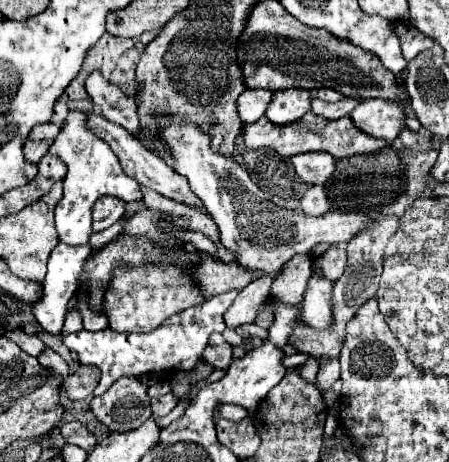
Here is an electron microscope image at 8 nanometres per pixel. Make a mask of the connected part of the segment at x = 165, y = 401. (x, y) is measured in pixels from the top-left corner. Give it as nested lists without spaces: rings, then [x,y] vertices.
[[[173,393],[151,399],[151,411],[155,417],[165,417],[175,405],[177,405],[177,397]]]

